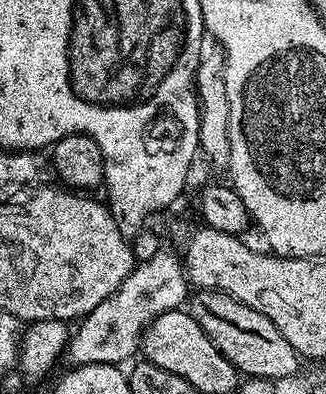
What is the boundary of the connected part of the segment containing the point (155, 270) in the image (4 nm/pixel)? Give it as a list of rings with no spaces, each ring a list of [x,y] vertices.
[[[161,251],[154,259],[135,264],[134,270],[124,283],[100,307],[81,318],[78,330],[69,338],[68,357],[75,366],[86,364],[112,364],[121,366],[122,361],[139,352],[142,334],[156,318],[170,309],[182,309],[186,301],[188,278],[181,260],[167,251]]]

